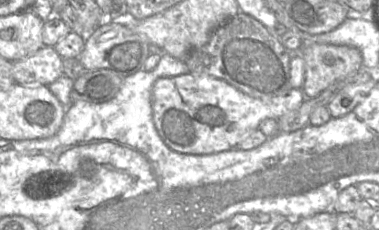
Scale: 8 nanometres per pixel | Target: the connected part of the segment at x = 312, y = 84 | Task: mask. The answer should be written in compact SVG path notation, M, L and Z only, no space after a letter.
M313 43L303 50L302 57L305 60L303 92L306 98L320 94L363 66L361 52L348 45Z

